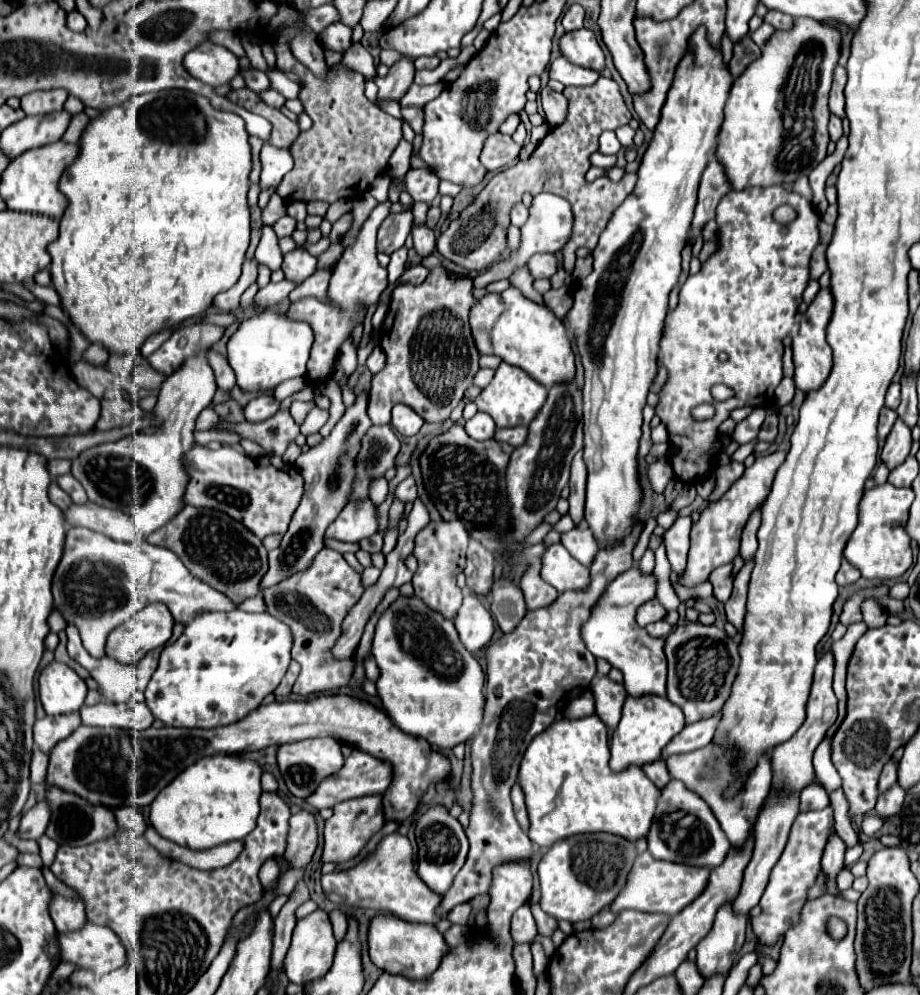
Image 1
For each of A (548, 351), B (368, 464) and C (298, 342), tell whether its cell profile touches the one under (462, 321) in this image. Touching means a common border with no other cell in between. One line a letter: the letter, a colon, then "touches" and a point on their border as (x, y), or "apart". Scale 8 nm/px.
A: touches (471, 328)
B: touches (380, 424)
C: apart

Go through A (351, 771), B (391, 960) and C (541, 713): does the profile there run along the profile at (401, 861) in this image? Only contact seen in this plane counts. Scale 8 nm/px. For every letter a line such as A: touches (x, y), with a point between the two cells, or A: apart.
A: apart
B: touches (407, 919)
C: touches (436, 908)

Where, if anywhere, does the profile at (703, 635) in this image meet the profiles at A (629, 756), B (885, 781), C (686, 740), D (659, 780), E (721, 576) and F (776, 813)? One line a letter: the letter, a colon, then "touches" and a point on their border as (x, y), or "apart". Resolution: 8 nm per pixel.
A: touches (678, 707)
B: apart
C: touches (704, 718)
D: apart
E: apart
F: apart

